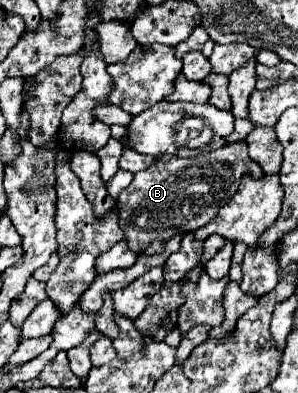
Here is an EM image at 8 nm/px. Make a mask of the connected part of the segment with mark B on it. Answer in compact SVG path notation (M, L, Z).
M244 141L228 143L218 151L202 151L196 157L176 157L176 155L160 155L152 161L152 165L146 171L140 171L134 175L132 183L120 193L116 201L116 209L120 211L120 227L124 231L124 237L128 239L128 247L132 251L140 253L148 249L154 241L168 241L172 235L182 231L194 231L196 227L202 227L210 223L218 209L224 207L230 197L236 193L242 175L252 175L254 179L260 179L264 175L262 167L248 157L248 147Z

